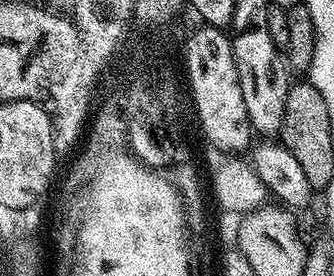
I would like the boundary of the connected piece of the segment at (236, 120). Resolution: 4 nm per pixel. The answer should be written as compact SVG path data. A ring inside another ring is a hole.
M200 24L197 27L197 30L184 42L184 64L182 62L182 70L186 75L186 86L191 93L192 104L195 107L195 121L199 129L204 129L205 136L218 149L232 150L228 152L247 151L253 145L254 131L252 121L248 119L246 112L246 100L242 100L242 84L238 80L238 68L234 64L232 38L223 29L214 26Z

